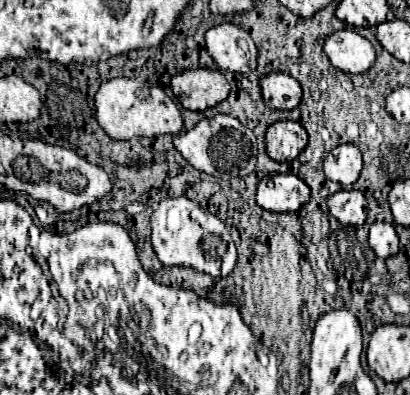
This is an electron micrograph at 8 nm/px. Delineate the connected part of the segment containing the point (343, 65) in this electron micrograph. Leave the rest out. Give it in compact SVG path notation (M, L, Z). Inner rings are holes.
M342 29L326 37L324 53L336 69L352 75L366 73L376 61L372 43L352 29Z

